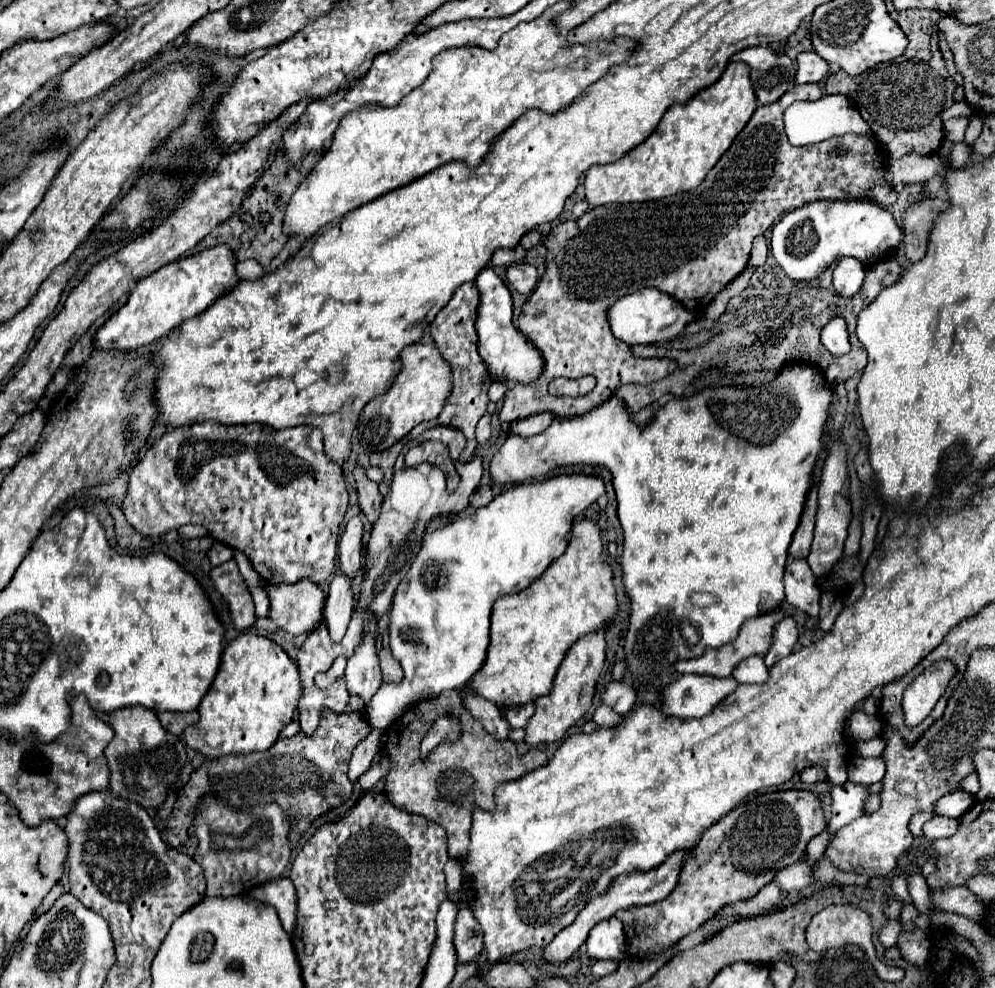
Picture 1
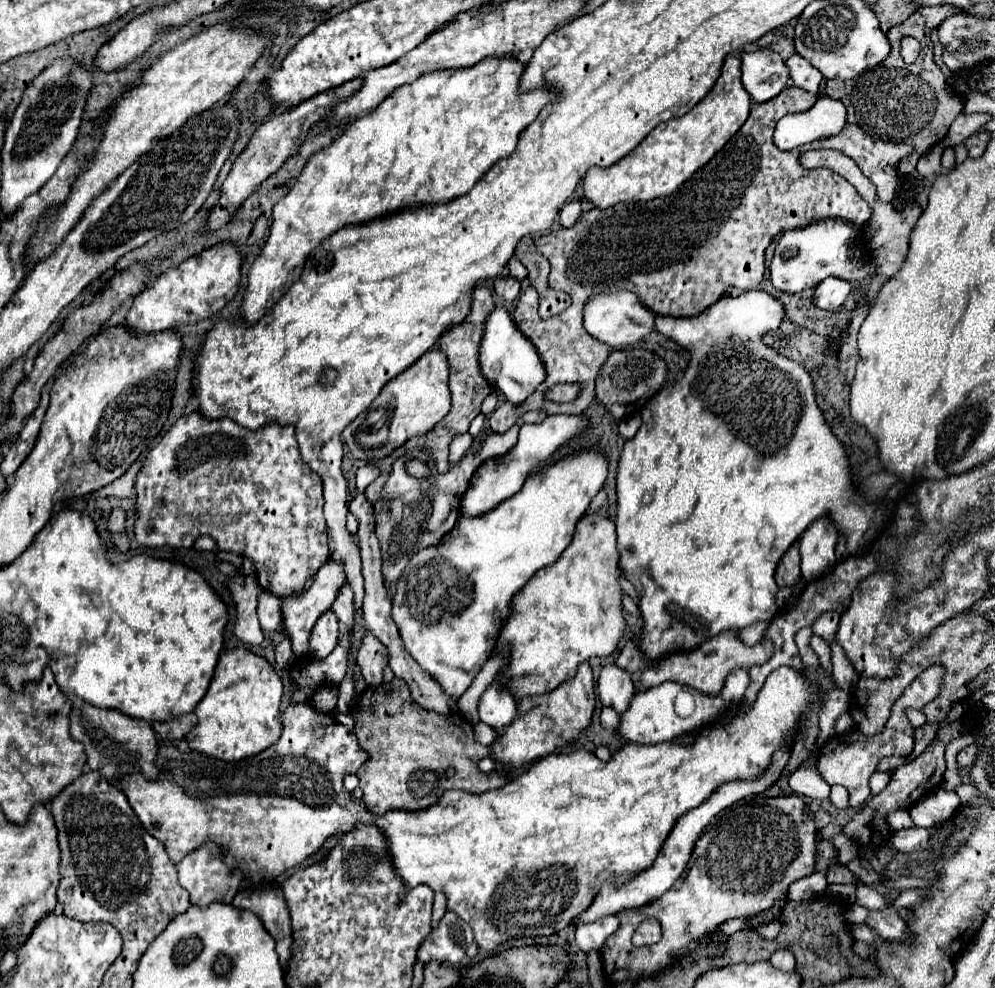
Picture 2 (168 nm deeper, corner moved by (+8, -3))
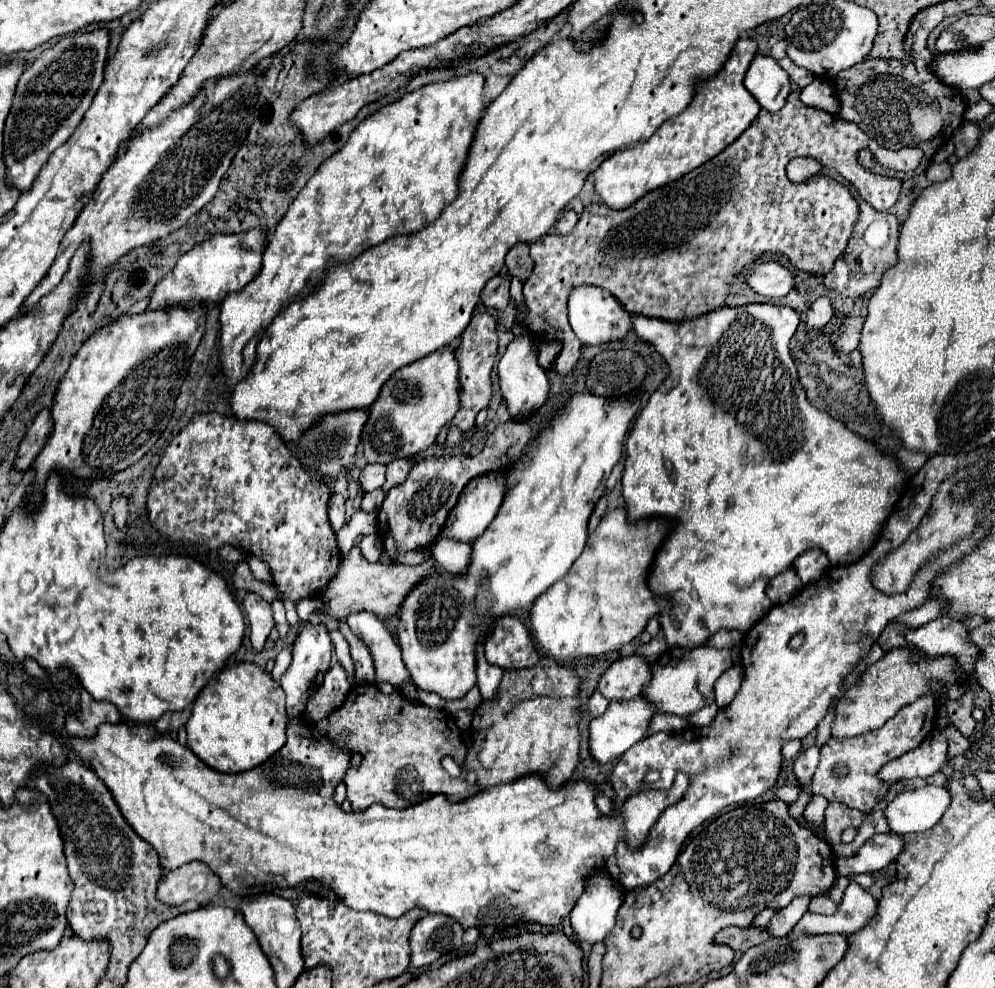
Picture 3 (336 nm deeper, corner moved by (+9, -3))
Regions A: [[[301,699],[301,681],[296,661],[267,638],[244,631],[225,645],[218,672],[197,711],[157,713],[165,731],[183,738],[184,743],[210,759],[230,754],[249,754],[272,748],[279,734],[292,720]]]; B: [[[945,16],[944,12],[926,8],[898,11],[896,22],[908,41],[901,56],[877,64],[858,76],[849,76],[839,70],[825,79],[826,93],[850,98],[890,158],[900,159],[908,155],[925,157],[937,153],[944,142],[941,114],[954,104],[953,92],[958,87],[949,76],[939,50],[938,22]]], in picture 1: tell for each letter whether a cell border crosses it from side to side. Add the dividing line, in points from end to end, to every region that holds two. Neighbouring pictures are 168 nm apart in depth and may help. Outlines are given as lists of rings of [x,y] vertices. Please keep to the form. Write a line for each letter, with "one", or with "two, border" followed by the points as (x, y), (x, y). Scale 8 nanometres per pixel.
A: two, border (197, 710), (198, 719), (190, 724), (181, 733), (181, 736)
B: one

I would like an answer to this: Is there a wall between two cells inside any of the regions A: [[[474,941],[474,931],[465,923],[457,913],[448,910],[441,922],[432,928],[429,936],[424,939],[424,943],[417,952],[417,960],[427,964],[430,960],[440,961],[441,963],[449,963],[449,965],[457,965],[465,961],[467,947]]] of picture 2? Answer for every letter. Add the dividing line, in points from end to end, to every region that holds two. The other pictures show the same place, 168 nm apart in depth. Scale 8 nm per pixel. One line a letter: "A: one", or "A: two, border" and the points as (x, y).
A: one

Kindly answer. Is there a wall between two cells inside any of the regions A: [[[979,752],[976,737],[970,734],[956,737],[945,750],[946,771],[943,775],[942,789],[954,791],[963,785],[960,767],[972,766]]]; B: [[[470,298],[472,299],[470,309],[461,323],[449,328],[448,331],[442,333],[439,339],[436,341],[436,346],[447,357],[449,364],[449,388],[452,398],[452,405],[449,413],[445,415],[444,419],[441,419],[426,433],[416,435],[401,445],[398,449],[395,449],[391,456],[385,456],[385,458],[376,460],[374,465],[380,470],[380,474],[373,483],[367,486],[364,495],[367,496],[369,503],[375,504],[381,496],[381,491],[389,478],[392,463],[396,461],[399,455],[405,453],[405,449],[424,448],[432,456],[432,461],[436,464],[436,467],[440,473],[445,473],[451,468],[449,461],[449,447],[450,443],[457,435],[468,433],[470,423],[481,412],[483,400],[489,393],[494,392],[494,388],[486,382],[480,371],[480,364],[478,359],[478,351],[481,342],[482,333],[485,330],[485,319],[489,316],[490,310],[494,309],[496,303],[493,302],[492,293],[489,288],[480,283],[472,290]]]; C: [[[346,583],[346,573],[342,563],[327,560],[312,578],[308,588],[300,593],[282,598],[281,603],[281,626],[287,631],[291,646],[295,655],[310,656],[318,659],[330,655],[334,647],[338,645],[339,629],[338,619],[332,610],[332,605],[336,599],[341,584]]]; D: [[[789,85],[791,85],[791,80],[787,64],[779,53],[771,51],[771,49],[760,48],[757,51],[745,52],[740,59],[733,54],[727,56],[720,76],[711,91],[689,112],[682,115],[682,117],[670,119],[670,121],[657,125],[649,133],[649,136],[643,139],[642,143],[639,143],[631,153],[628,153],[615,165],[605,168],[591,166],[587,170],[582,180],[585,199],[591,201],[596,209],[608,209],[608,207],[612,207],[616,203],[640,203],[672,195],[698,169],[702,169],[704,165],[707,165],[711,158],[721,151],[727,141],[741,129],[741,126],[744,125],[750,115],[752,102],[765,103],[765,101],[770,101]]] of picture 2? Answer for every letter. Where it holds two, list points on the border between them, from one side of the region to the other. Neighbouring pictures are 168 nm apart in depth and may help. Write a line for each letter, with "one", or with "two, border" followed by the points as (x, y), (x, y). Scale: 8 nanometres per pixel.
A: two, border (975, 744), (966, 745), (956, 755), (957, 763), (960, 766)
B: one
C: two, border (331, 608), (329, 607), (315, 621), (310, 630), (309, 652)
D: two, border (740, 58), (741, 81), (752, 101)

